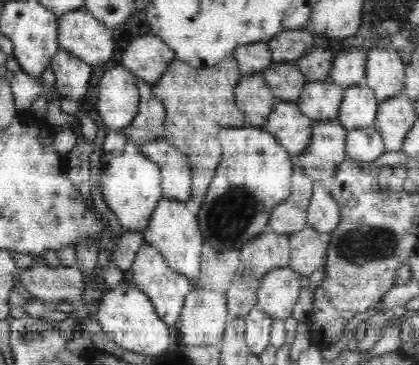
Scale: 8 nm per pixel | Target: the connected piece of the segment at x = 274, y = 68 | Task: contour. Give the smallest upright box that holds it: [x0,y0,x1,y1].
[260,62,307,103]

